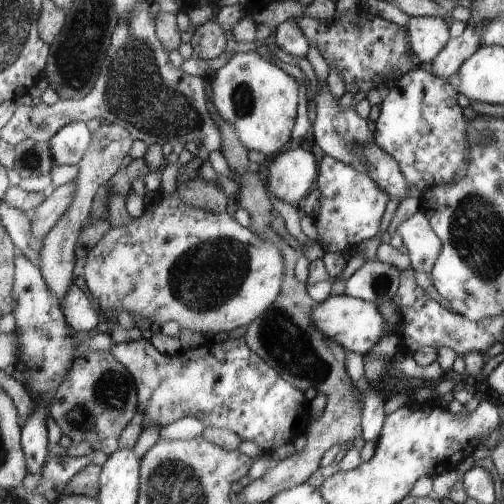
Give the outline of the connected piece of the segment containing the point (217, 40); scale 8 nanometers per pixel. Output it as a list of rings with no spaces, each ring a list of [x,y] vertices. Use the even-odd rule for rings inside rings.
[[[215,19],[198,25],[191,38],[191,47],[202,60],[218,58],[226,48],[225,27]]]

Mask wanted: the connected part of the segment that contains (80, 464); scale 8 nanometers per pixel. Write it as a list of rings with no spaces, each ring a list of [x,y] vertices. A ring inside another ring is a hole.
[[[92,451],[83,457],[73,457],[68,455],[47,456],[46,465],[43,466],[41,474],[55,485],[55,489],[62,493],[66,483],[79,473],[86,466],[95,464],[102,466],[107,461],[107,455],[102,451]]]

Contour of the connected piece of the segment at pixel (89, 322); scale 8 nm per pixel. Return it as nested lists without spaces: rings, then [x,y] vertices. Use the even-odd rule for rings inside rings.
[[[72,282],[61,298],[60,306],[66,316],[68,324],[73,330],[86,332],[98,326],[103,313],[97,313],[92,309],[92,300]]]

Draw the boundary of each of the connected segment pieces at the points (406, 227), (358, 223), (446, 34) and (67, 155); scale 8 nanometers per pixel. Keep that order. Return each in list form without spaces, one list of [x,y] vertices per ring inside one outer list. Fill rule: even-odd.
[[[419,210],[402,222],[397,231],[407,248],[411,268],[430,274],[442,250],[442,243],[428,222],[427,216]]]
[[[324,155],[319,165],[315,184],[320,191],[318,214],[313,217],[314,226],[320,239],[317,242],[326,253],[347,253],[354,250],[348,244],[360,244],[378,235],[380,220],[390,195],[370,175],[357,171],[330,155]]]
[[[410,17],[406,29],[412,52],[422,62],[434,61],[450,41],[450,30],[444,17]]]
[[[74,121],[63,126],[48,142],[53,156],[53,166],[78,164],[89,147],[91,133],[84,121]]]

